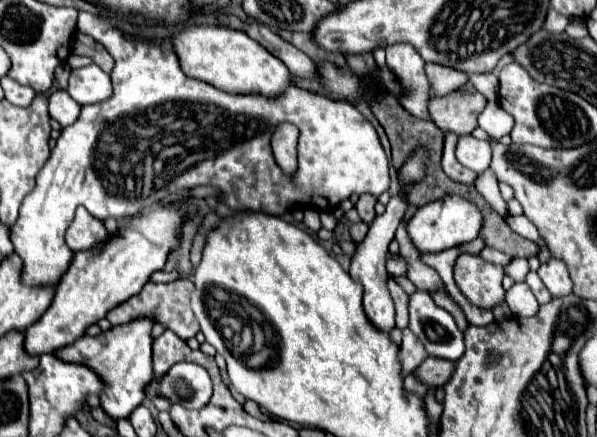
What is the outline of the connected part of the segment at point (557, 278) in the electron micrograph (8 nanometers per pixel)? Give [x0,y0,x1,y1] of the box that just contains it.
[537,257,573,297]

